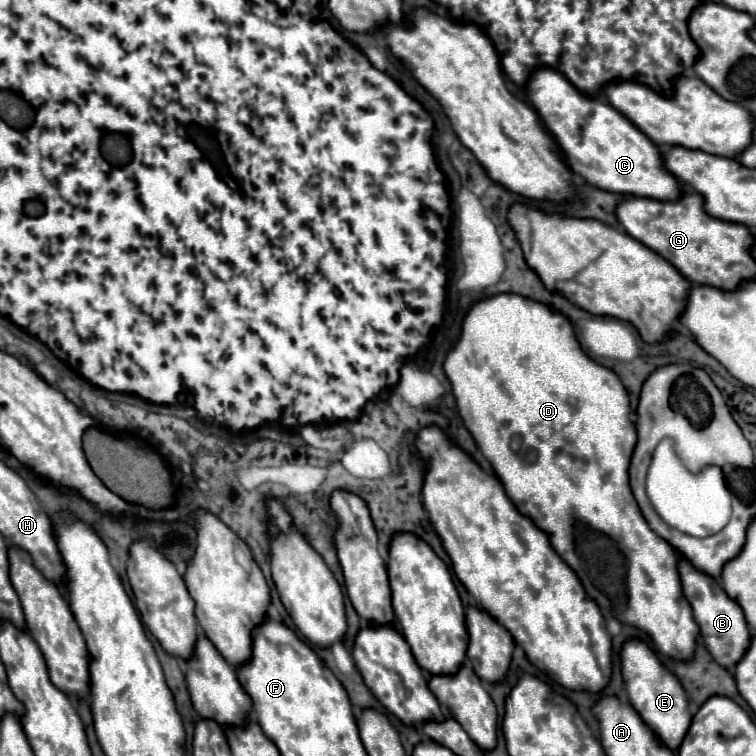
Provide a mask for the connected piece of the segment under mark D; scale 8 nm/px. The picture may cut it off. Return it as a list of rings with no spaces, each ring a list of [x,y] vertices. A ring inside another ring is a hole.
[[[501,293],[471,307],[459,343],[447,355],[443,369],[451,381],[465,427],[493,465],[507,495],[523,515],[547,533],[559,557],[579,575],[587,595],[617,621],[645,631],[661,655],[691,661],[699,625],[691,615],[691,605],[683,599],[677,569],[679,555],[649,529],[629,487],[627,471],[637,431],[633,423],[629,425],[629,395],[619,377],[581,351],[565,315],[515,293]],[[513,435],[521,437],[519,453],[511,449]],[[507,443],[509,463],[501,463],[505,461]],[[529,449],[537,453],[535,463],[527,461]]]

